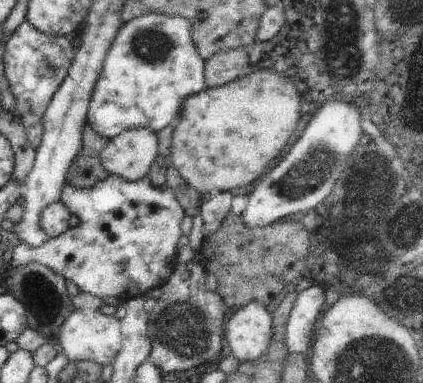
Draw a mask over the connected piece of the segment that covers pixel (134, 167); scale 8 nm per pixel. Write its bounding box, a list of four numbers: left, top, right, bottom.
[100,128,159,181]

